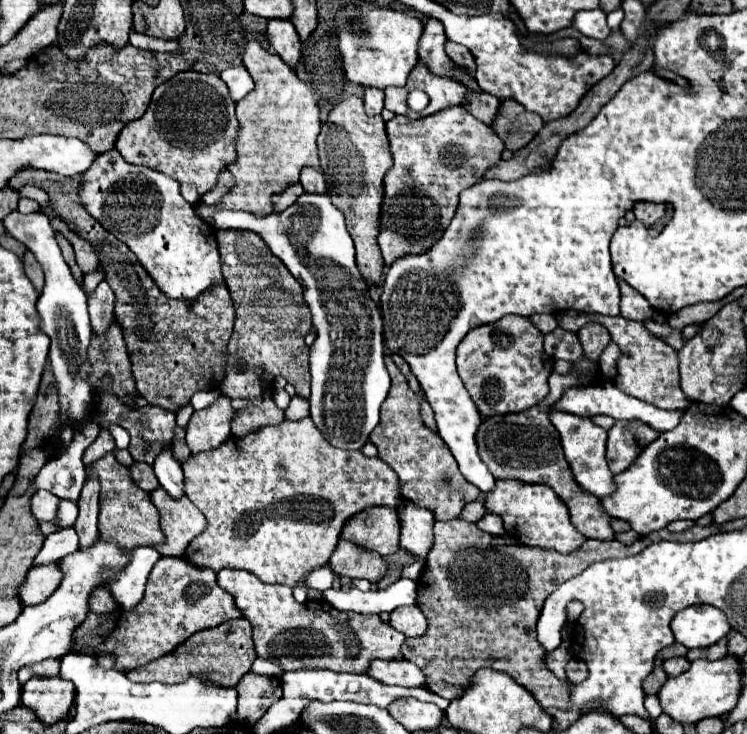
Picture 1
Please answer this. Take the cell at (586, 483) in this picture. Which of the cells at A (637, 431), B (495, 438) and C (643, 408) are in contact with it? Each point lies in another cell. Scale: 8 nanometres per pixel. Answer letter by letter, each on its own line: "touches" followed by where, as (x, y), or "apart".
A: touches (605, 455)
B: touches (566, 458)
C: touches (571, 413)

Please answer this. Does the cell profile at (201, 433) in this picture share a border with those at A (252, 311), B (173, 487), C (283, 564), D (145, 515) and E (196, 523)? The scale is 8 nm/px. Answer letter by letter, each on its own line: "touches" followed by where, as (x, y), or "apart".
A: touches (232, 421)
B: apart
C: touches (212, 449)
D: apart
E: apart

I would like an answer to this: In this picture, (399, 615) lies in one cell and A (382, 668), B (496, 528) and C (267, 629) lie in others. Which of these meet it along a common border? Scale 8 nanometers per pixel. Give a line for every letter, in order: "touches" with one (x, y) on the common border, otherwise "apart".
A: apart
B: apart
C: touches (396, 630)

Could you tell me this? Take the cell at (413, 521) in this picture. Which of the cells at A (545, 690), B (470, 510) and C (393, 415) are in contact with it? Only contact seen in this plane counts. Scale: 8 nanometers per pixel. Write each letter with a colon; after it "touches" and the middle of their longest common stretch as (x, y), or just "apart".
A: touches (433, 539)
B: apart
C: touches (422, 507)

